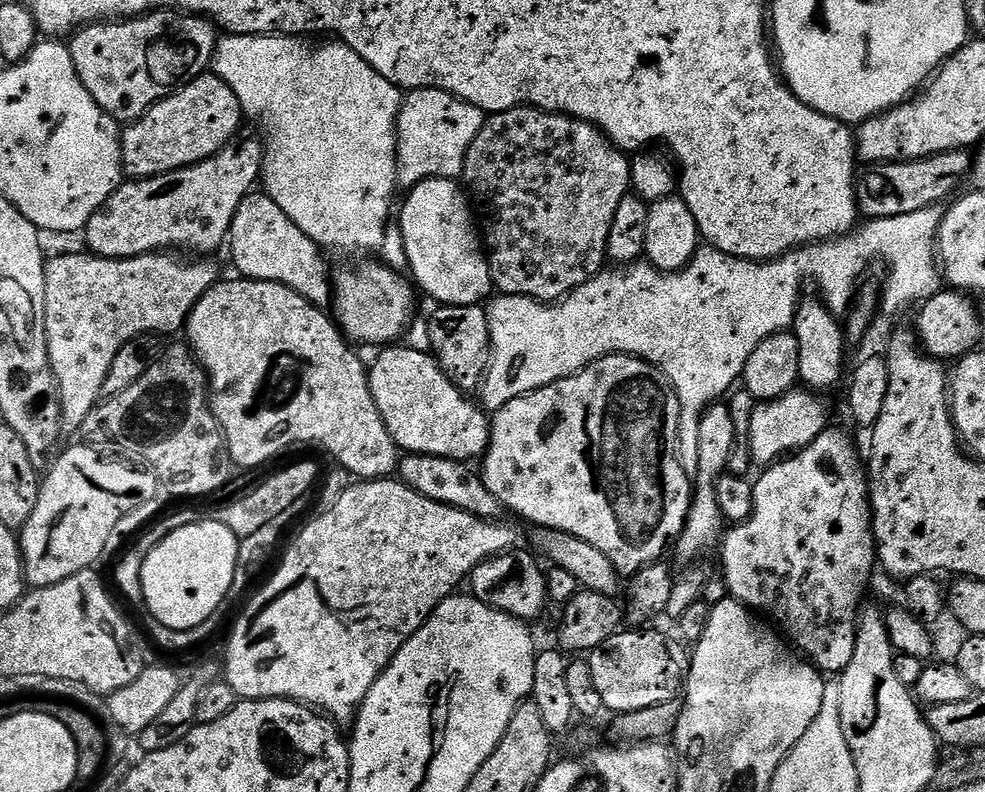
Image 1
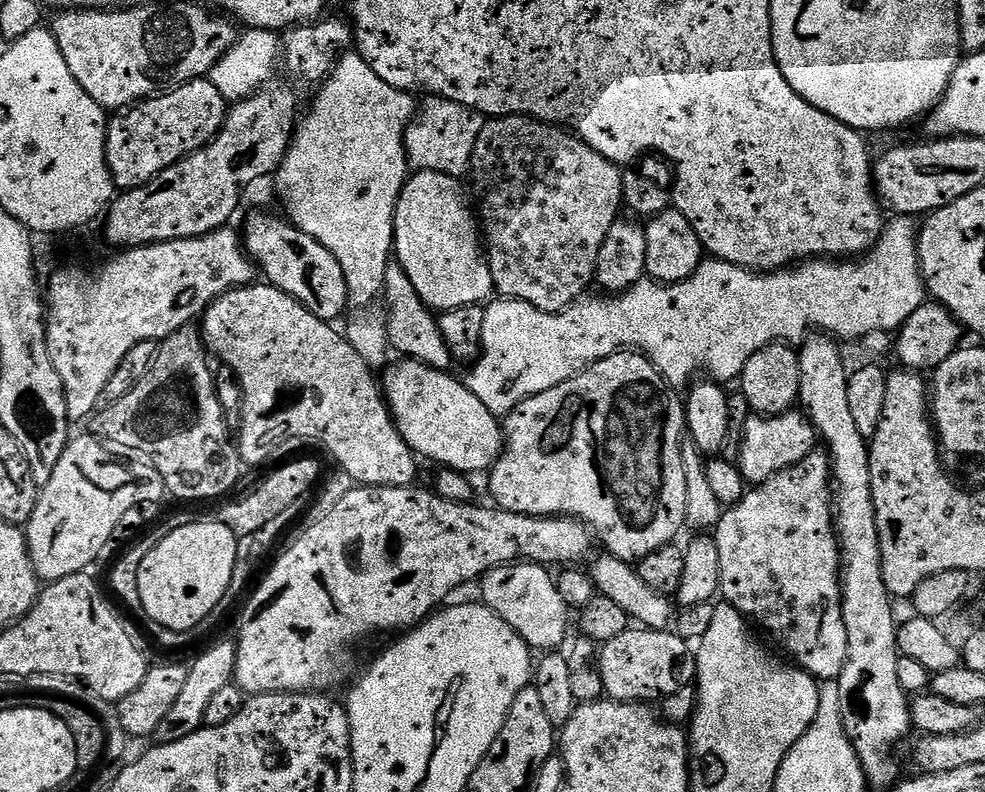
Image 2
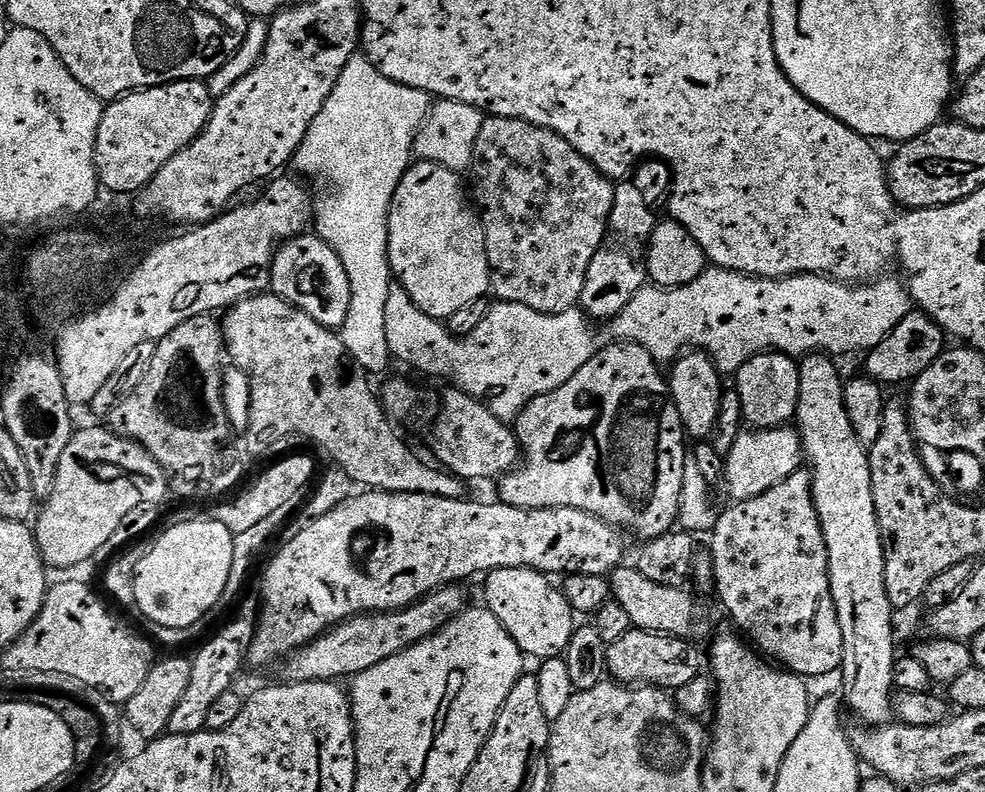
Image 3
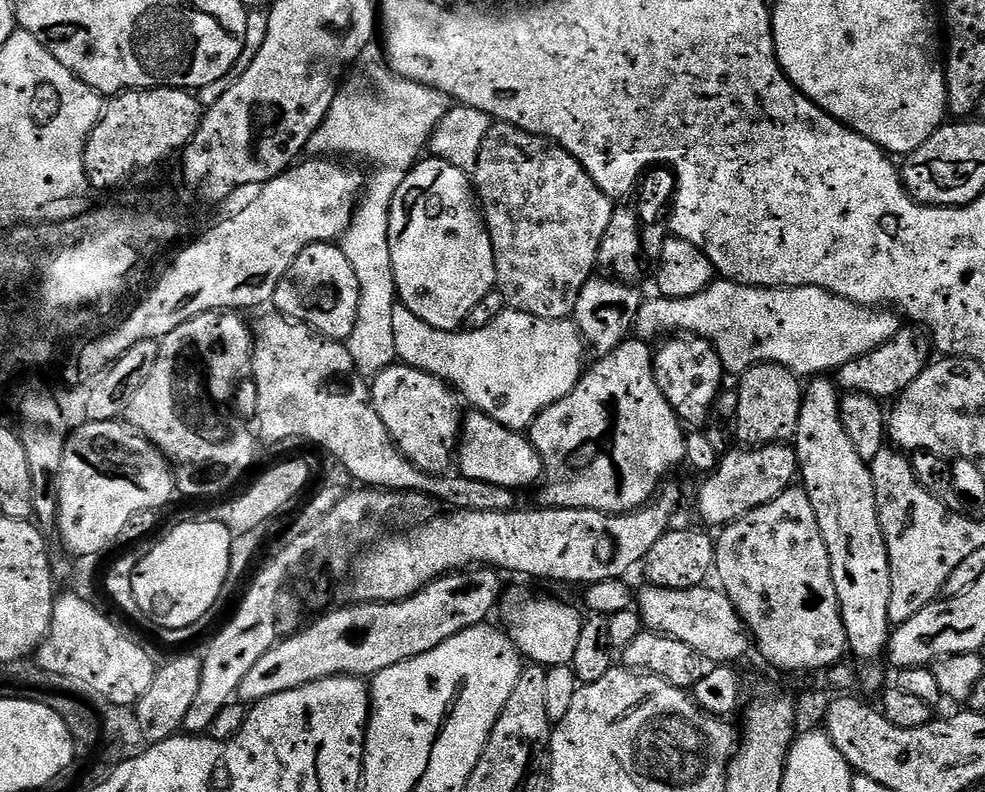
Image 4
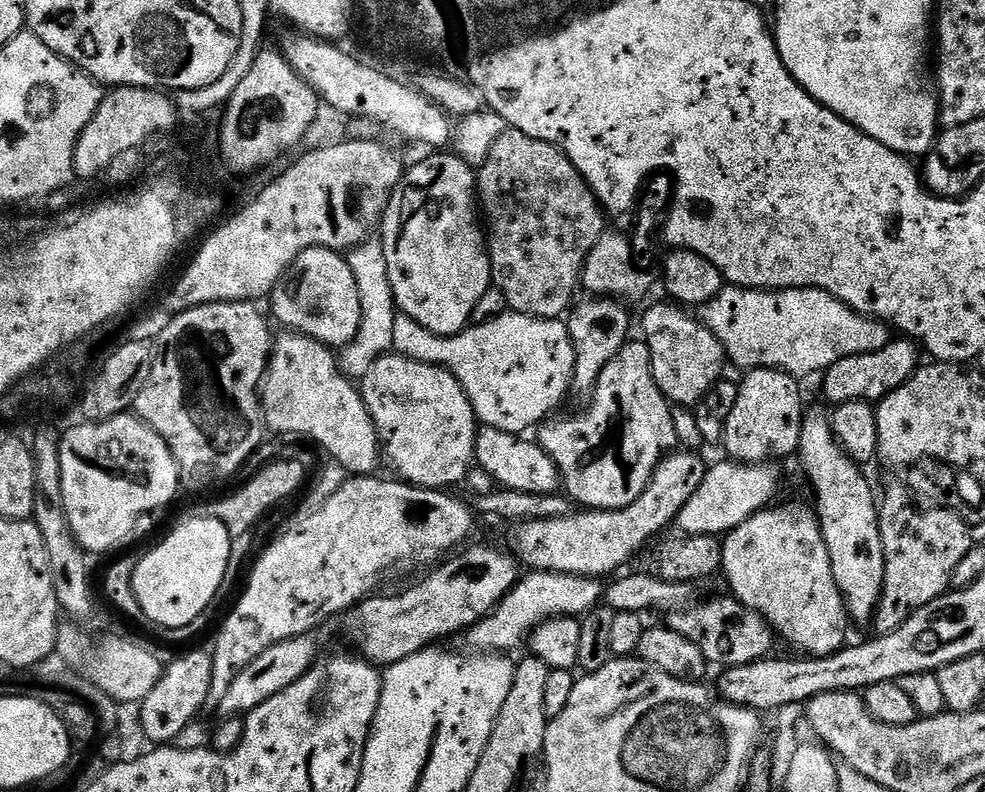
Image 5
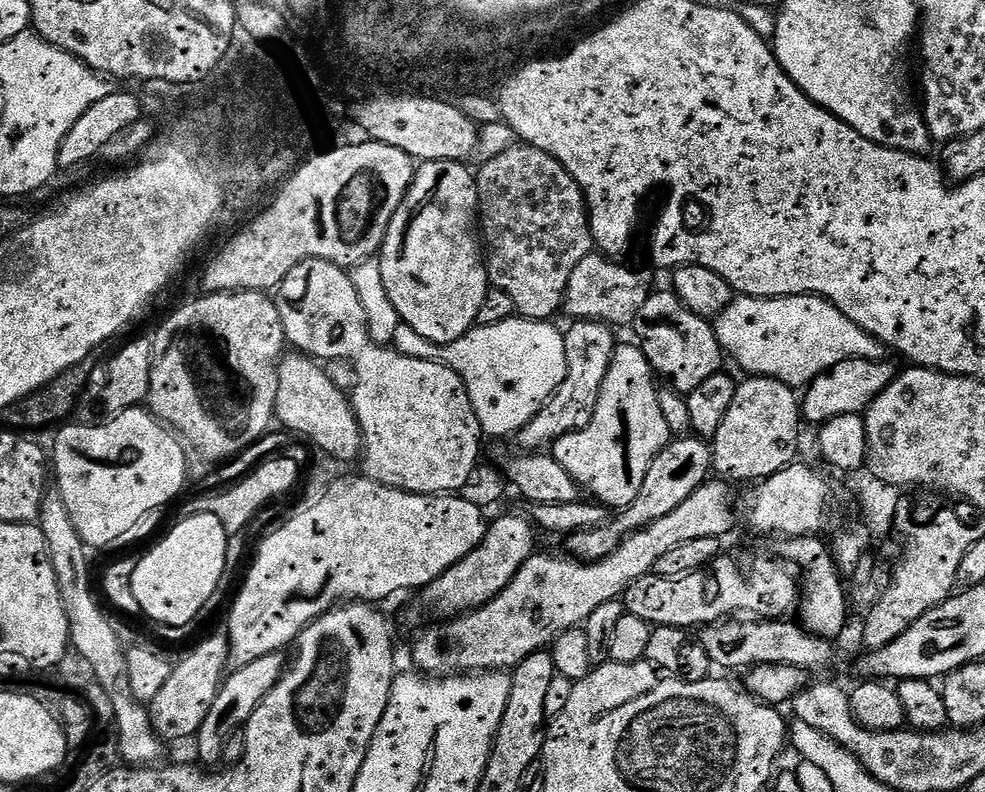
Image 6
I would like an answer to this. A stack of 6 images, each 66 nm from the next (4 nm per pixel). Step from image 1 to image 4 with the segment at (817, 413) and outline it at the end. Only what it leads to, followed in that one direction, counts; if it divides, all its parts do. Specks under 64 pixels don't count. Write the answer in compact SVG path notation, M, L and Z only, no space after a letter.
M787 443L733 447L721 455L719 466L700 488L700 516L705 520L703 523L717 526L733 524L750 510L766 506L766 502L774 502L778 494L793 487L797 476L796 449Z

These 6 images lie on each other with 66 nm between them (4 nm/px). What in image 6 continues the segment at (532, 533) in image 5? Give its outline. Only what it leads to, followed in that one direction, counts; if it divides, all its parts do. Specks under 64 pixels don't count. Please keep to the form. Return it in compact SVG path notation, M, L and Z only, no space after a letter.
M692 434L669 439L667 446L654 458L646 474L646 482L642 482L642 490L638 490L638 498L634 498L628 508L613 515L604 524L569 535L566 540L567 555L591 562L614 554L614 550L618 550L618 546L629 534L648 528L658 522L658 518L666 518L666 514L678 510L678 506L682 506L686 498L693 496L703 484L708 483L713 472L712 445L707 439L697 438Z

